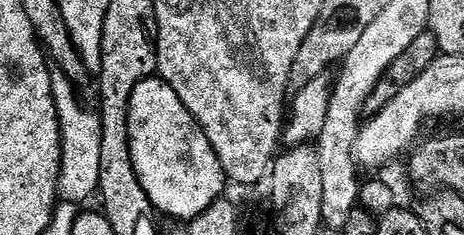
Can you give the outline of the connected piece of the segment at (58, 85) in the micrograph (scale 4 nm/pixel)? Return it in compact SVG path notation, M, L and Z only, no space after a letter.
M58 71L51 74L53 99L59 116L61 127L61 171L59 172L59 195L63 201L72 201L82 206L83 201L93 198L99 192L101 183L101 119L94 108L86 109L79 102L76 86L64 73Z

